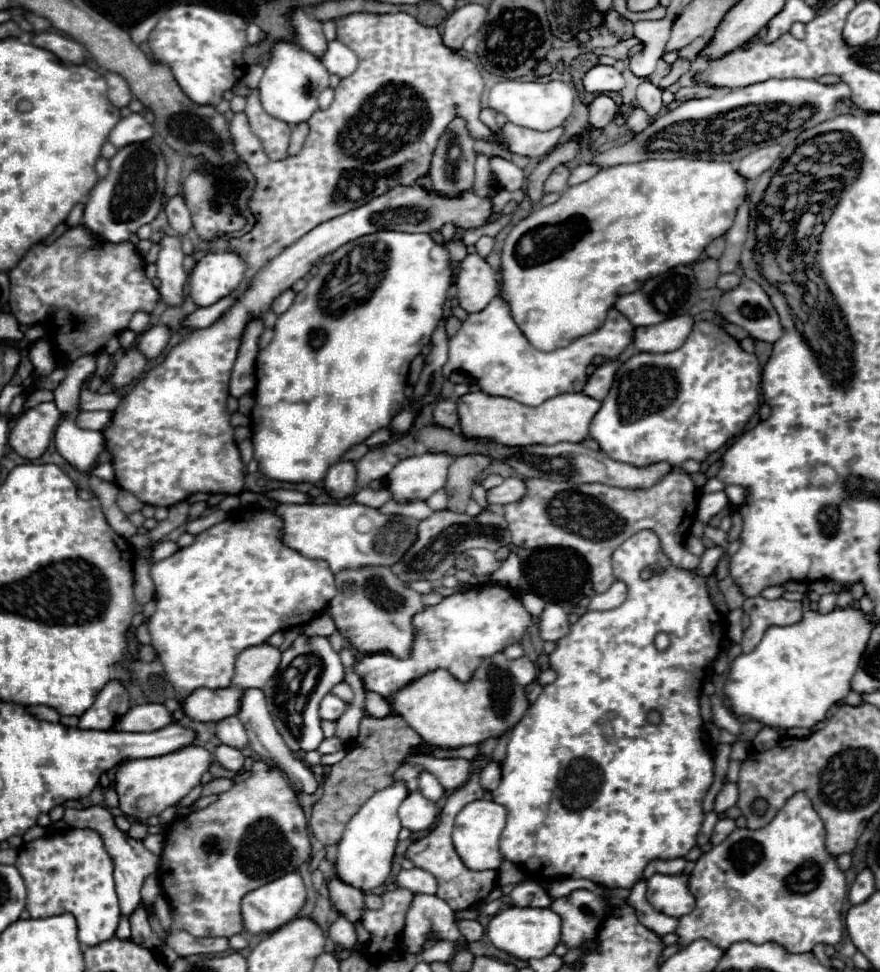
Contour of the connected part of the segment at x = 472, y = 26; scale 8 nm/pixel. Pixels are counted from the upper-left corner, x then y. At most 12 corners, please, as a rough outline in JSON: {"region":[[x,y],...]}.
{"region":[[478,3],[456,9],[444,25],[444,43],[460,49],[484,25],[488,9]]}

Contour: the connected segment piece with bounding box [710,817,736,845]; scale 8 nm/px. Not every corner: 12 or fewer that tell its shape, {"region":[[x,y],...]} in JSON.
{"region":[[722,817],[710,843],[718,845],[736,829],[732,819]]}

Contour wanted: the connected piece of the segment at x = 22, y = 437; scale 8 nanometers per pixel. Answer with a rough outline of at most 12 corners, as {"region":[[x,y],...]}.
{"region":[[38,403],[10,429],[10,445],[26,459],[46,451],[62,419],[54,403]]}

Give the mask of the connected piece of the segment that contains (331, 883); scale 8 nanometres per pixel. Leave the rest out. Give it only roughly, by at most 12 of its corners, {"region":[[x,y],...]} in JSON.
{"region":[[322,859],[336,911],[352,923],[364,913],[364,893],[338,877],[334,861]]}

